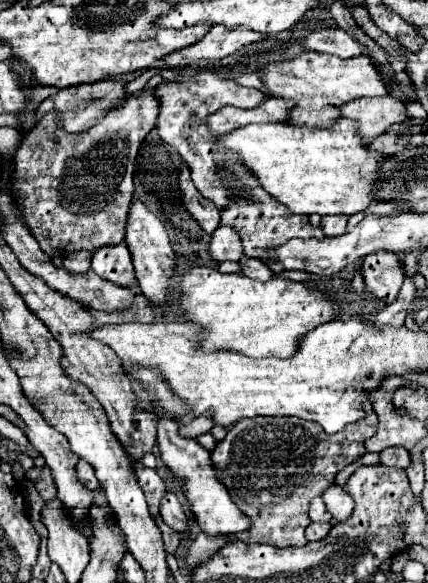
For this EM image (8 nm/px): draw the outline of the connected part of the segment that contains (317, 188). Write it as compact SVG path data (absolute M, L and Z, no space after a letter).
M339 117L329 129L319 127L311 131L283 123L245 125L215 137L215 143L237 153L261 187L295 213L353 215L381 199L373 193L373 183L377 179L377 163L385 161L385 155L365 147L351 119Z

